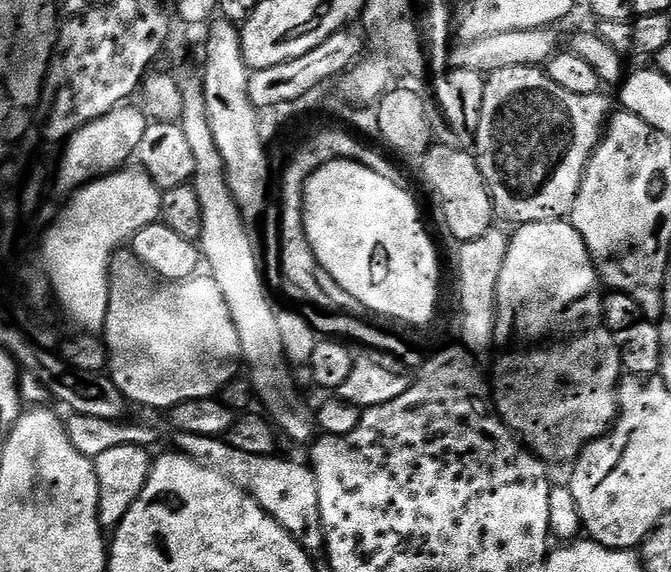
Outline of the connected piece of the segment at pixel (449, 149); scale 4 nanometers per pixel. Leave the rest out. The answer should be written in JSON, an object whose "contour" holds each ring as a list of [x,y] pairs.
{"contour":[[[438,142],[424,153],[420,162],[422,180],[432,196],[433,204],[440,208],[449,232],[456,241],[466,242],[480,237],[493,227],[496,218],[495,204],[473,153],[449,145]]]}

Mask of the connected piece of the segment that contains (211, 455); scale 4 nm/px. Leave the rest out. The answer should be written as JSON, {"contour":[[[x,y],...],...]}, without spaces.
{"contour":[[[179,433],[180,439],[179,451],[193,460],[198,466],[213,472],[224,480],[233,484],[239,492],[245,496],[252,497],[257,506],[266,513],[270,519],[283,528],[289,536],[301,538],[314,533],[320,527],[320,511],[318,510],[318,496],[316,483],[312,480],[312,473],[307,467],[300,464],[291,464],[288,460],[276,460],[272,456],[251,456],[245,452],[240,452],[227,439],[218,436],[199,436],[198,434]]]}

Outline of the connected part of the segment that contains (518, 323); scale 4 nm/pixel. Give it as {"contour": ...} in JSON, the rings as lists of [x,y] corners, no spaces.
{"contour":[[[549,218],[547,220],[539,220],[538,222],[530,222],[529,224],[519,225],[511,233],[508,241],[508,250],[506,252],[506,262],[502,262],[502,274],[498,274],[498,290],[496,291],[496,343],[495,347],[500,348],[500,389],[494,392],[494,404],[498,409],[498,415],[505,424],[508,425],[508,431],[515,434],[522,441],[523,447],[527,449],[529,453],[534,454],[537,461],[543,462],[545,465],[548,464],[568,464],[571,460],[576,460],[580,456],[580,451],[583,450],[587,444],[592,444],[595,440],[600,440],[608,432],[608,427],[615,425],[618,420],[618,389],[622,379],[622,348],[621,345],[617,344],[616,339],[610,334],[610,330],[606,326],[604,321],[604,296],[600,288],[602,289],[602,281],[600,278],[599,271],[596,266],[594,257],[590,254],[590,250],[586,246],[586,242],[582,238],[582,234],[578,234],[578,230],[573,224],[564,218]]]}

